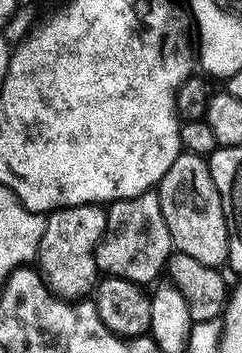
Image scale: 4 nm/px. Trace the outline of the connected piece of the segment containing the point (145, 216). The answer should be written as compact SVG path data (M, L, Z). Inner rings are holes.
M144 194L132 200L114 201L106 213L107 225L95 248L96 269L107 276L120 276L134 284L147 286L150 280L158 278L159 272L161 276L173 252L169 226L165 226L158 195Z

